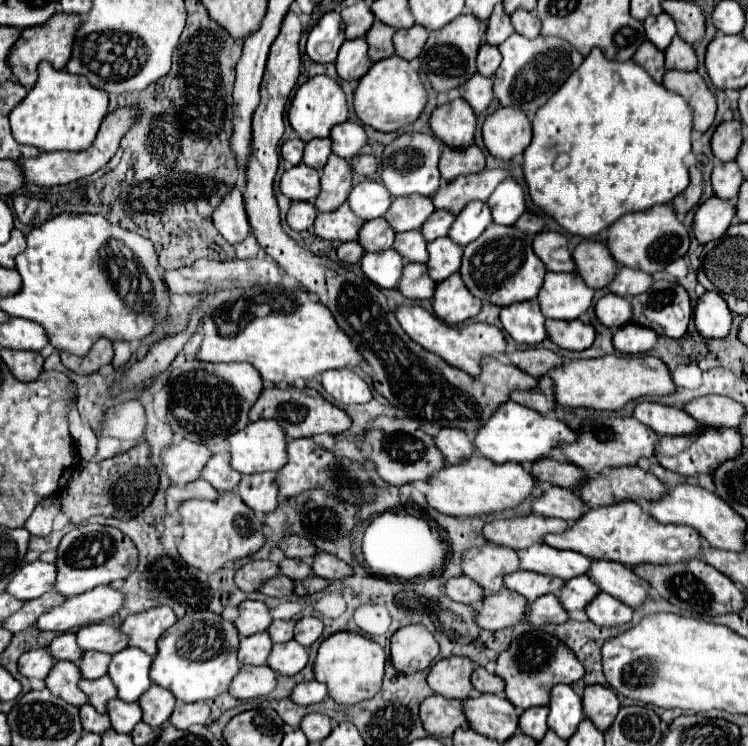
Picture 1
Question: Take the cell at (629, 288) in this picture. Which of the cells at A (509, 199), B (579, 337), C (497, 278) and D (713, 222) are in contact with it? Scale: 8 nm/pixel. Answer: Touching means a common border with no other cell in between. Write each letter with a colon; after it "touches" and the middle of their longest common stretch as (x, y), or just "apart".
A: apart
B: apart
C: apart
D: apart

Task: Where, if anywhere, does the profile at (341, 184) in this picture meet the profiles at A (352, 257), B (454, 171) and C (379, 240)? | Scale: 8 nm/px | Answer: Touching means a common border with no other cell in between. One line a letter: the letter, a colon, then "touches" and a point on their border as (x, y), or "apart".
A: apart
B: apart
C: apart

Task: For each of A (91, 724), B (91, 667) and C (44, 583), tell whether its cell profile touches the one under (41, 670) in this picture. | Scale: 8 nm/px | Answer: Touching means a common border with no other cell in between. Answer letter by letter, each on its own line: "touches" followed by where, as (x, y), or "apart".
A: apart
B: apart
C: apart

